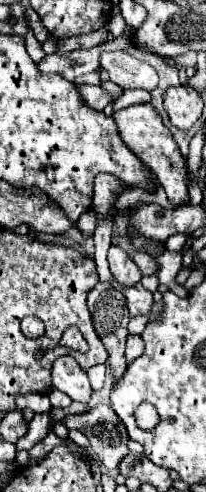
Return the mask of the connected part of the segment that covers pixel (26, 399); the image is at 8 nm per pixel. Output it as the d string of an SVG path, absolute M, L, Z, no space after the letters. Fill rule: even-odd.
M18 394L16 396L16 405L20 410L31 409L34 413L46 413L51 409L51 403L48 394ZM32 403L42 403L42 407L32 408Z

